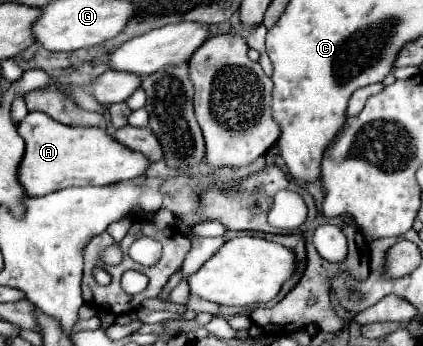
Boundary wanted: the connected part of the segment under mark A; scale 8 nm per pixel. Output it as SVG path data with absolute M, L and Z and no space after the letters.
M33 111L19 123L17 133L25 141L25 155L19 167L19 181L29 197L41 197L65 187L109 185L141 177L151 161L131 149L125 149L101 127L73 127Z

